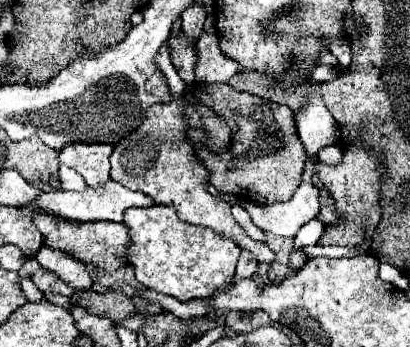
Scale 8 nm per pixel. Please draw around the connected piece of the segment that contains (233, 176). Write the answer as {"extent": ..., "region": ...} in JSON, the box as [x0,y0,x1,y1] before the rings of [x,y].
{"extent":[186,83,306,203],"region":[[[192,83],[186,87],[186,91],[200,103],[210,107],[216,115],[220,115],[220,119],[224,119],[230,127],[232,139],[230,145],[224,151],[210,151],[206,145],[206,135],[202,129],[196,127],[188,127],[188,137],[196,149],[198,155],[202,155],[202,163],[210,173],[210,183],[222,191],[222,193],[234,193],[238,199],[242,201],[256,201],[256,203],[280,203],[280,201],[290,201],[294,191],[298,189],[298,185],[302,183],[302,173],[304,173],[304,165],[306,165],[306,153],[304,147],[298,139],[296,133],[296,123],[294,123],[294,115],[292,109],[286,105],[278,105],[272,99],[262,99],[258,95],[252,95],[248,91],[238,91],[232,89],[230,85],[224,83]]]}

